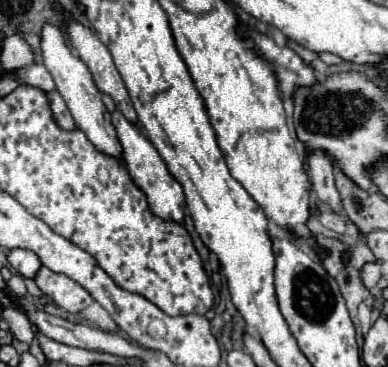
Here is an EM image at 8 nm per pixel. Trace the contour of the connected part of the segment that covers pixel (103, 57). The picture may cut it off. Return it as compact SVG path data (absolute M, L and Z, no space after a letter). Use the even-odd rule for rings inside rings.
M69 21L67 35L69 35L73 49L77 49L79 57L87 63L99 91L111 95L111 99L115 101L115 105L123 113L123 117L137 125L139 123L137 113L133 109L133 103L129 99L129 93L125 89L123 79L121 79L119 71L115 69L115 63L111 59L109 49L99 41L99 37L91 29L83 27L77 21Z

